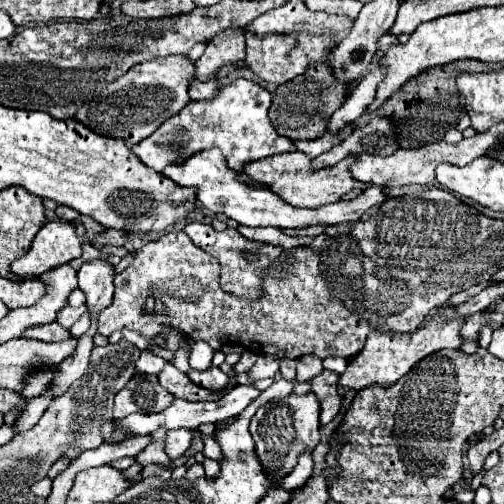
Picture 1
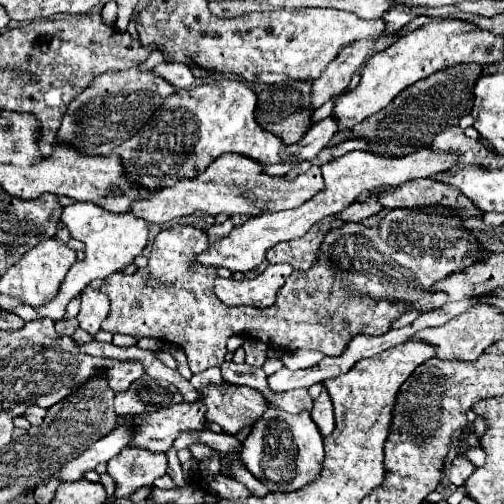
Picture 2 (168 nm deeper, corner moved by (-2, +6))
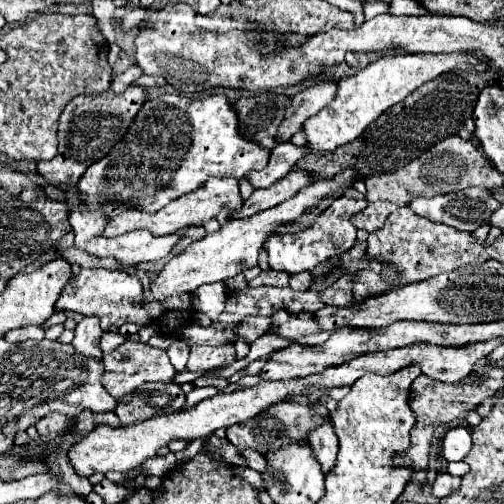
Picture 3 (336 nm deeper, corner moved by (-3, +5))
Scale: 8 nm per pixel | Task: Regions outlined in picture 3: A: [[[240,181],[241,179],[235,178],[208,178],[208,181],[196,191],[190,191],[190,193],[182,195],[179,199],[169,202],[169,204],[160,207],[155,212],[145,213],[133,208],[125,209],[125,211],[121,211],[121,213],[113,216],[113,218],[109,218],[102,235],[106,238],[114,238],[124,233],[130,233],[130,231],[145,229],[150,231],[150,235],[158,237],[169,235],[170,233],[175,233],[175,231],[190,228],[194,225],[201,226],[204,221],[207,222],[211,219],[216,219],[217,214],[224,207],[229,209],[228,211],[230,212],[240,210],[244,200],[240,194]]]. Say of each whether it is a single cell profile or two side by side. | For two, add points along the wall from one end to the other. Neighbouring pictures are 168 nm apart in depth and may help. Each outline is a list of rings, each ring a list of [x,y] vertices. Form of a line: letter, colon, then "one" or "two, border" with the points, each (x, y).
A: one

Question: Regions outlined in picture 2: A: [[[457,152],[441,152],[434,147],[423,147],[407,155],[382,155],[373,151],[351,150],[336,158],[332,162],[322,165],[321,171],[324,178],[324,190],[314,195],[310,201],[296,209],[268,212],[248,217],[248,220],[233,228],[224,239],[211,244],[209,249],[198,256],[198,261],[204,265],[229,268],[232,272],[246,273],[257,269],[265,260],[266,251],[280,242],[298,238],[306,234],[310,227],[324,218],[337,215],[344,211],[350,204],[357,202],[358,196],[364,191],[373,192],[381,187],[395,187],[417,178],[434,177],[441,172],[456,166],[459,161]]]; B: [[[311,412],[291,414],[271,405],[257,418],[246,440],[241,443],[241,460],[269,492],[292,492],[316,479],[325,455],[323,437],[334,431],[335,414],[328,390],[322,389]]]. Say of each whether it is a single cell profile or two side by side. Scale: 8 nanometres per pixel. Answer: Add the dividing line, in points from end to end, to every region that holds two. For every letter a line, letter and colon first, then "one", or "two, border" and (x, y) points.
A: one
B: two, border (311, 412), (314, 424), (323, 436)

